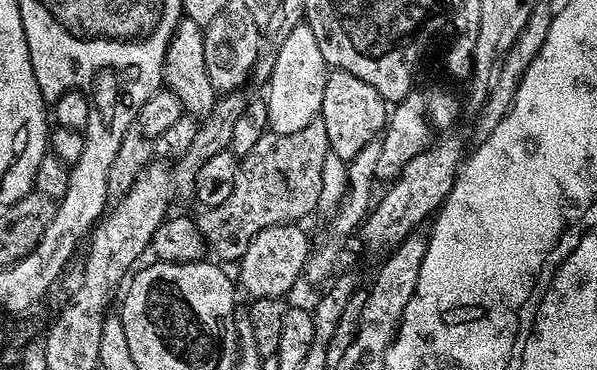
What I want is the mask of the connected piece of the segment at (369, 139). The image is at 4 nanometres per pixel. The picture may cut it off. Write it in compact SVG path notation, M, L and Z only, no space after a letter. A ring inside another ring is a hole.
M330 71L325 78L321 117L327 126L329 150L348 162L356 158L363 146L372 145L385 131L387 101L367 82L350 72Z

